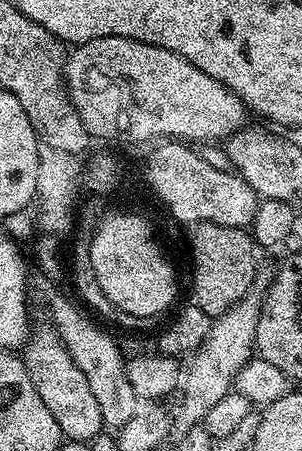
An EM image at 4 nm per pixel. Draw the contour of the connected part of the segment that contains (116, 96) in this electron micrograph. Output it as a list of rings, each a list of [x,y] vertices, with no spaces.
[[[105,37],[77,46],[67,56],[64,76],[70,102],[81,110],[90,130],[102,134],[106,141],[114,141],[116,134],[125,130],[129,135],[138,132],[142,141],[162,137],[158,139],[173,139],[178,143],[222,143],[243,128],[245,121],[242,120],[248,117],[248,110],[237,95],[216,79],[204,75],[204,71],[192,67],[188,59],[172,51],[164,51],[164,47],[152,47],[152,43],[140,43],[136,39]]]

